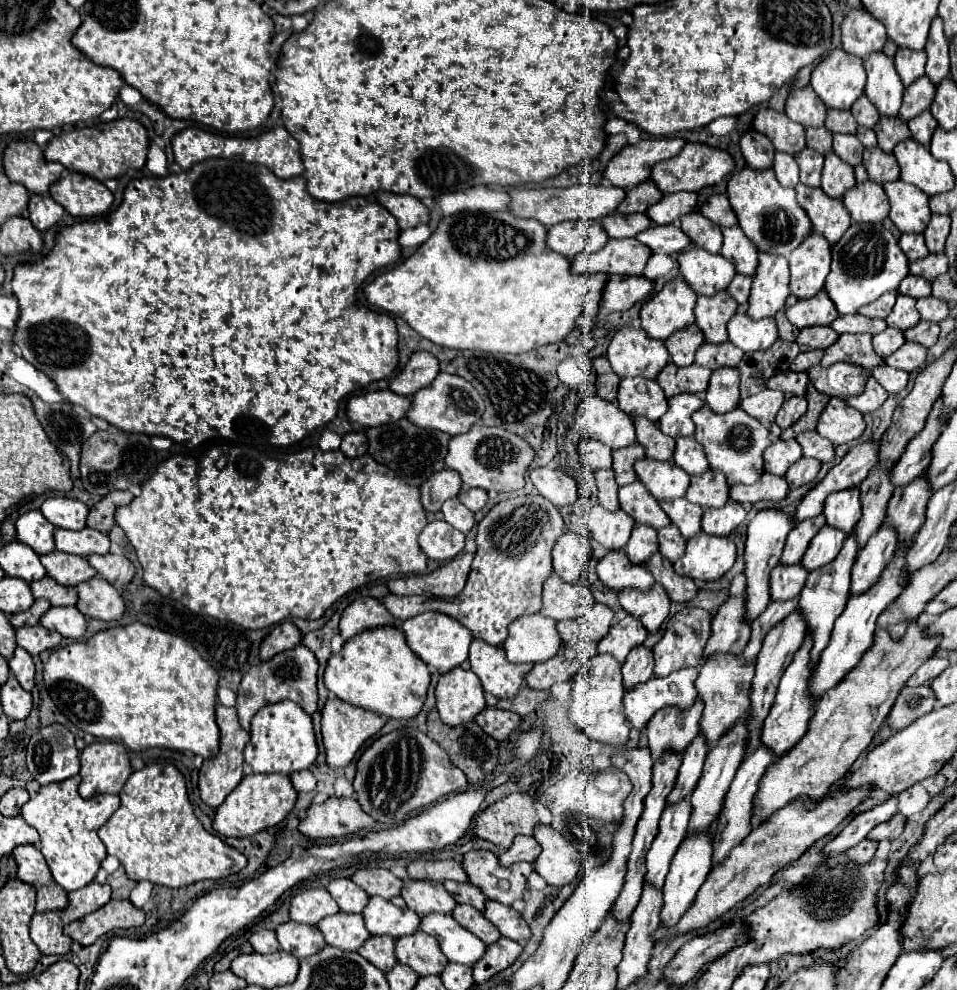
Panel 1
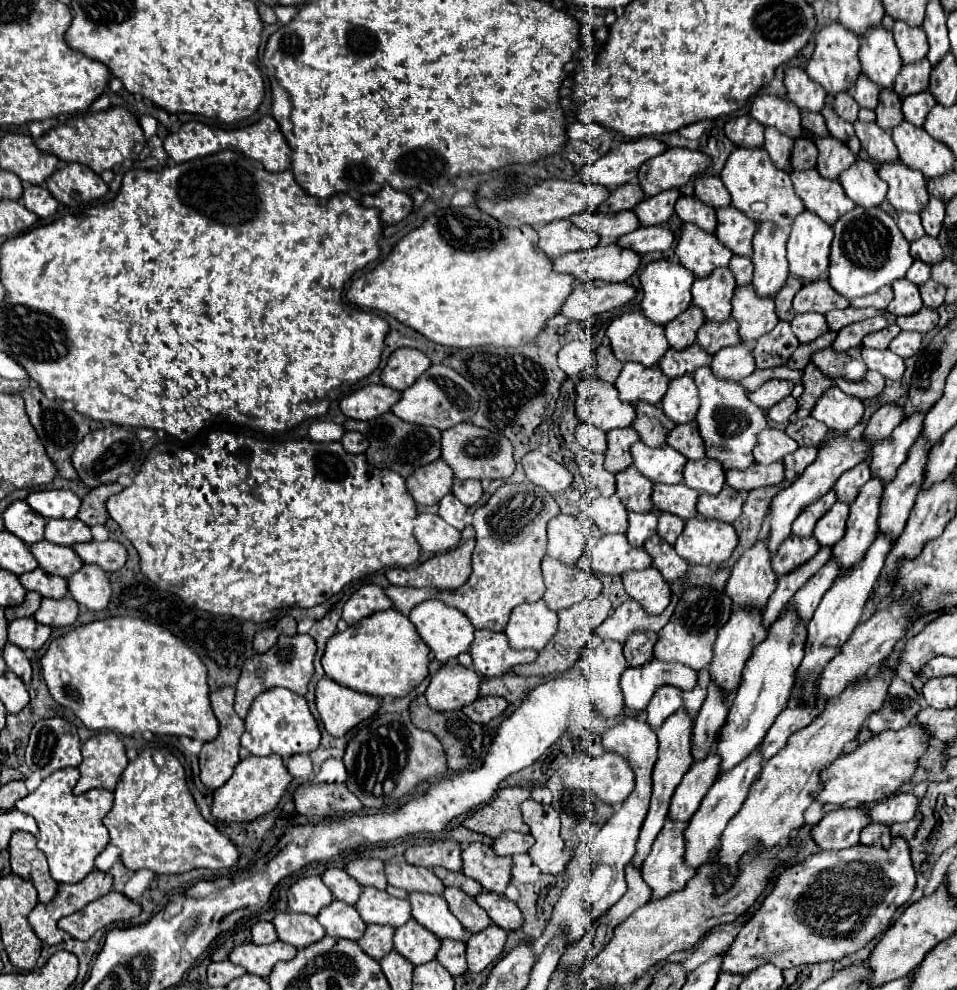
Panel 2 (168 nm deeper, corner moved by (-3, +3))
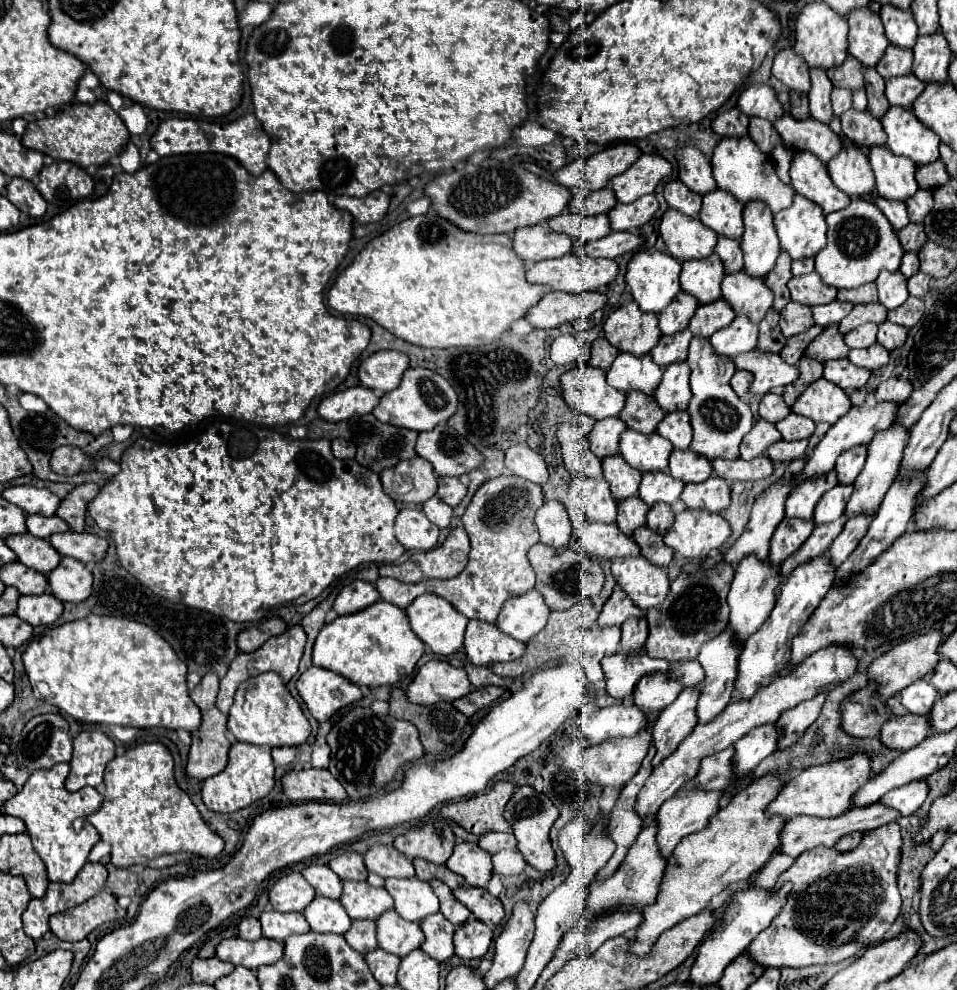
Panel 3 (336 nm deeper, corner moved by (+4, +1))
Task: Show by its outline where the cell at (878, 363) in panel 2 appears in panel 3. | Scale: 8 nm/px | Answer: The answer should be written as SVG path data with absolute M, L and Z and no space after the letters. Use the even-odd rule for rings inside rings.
M873 344L873 346L865 348L865 350L851 350L847 358L857 366L875 370L875 368L881 368L881 366L885 366L889 362L889 352L881 344Z

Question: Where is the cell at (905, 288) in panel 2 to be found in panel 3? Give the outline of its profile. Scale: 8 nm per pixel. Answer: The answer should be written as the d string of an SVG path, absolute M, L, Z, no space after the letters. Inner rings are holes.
M881 272L875 280L877 290L879 290L879 302L887 308L893 310L897 306L901 306L907 298L907 278L901 276L901 272Z

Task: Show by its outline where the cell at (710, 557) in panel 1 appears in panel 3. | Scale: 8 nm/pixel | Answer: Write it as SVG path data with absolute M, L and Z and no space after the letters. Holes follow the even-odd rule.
M687 508L675 516L675 522L669 532L665 532L663 540L677 556L695 560L721 548L729 534L731 528L721 514Z

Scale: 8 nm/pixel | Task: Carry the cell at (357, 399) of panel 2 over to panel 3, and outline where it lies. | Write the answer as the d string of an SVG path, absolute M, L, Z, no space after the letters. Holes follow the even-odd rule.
M353 386L323 398L317 406L317 412L327 422L341 422L353 416L369 414L377 404L379 396L373 390L365 386Z

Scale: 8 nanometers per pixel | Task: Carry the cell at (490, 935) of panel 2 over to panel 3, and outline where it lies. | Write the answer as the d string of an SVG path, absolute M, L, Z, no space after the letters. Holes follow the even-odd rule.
M467 920L461 924L453 934L453 946L455 954L461 960L475 960L485 956L493 940L491 926L479 922L479 920Z

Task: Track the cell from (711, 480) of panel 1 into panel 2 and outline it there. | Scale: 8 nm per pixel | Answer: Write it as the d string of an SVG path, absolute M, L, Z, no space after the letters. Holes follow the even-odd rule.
M702 458L696 462L686 462L684 466L684 484L700 494L720 494L726 484L726 472L720 462Z

